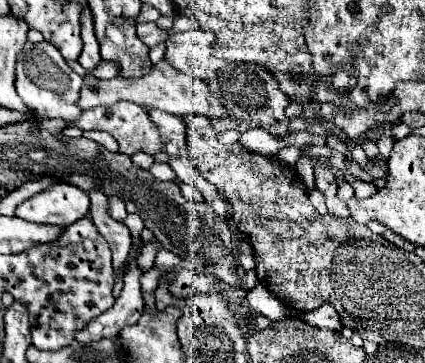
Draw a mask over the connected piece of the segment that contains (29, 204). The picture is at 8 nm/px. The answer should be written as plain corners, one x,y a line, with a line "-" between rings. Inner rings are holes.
54,183
20,203
16,207
16,217
32,223
68,227
74,221
86,217
88,207
90,199
82,189
68,183

